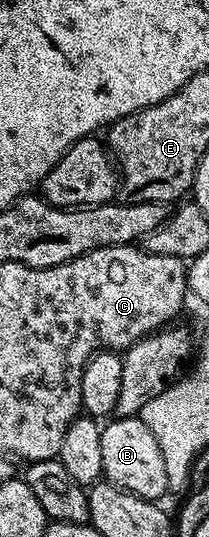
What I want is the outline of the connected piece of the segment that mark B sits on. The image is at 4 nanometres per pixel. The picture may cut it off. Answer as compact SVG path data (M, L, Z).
M139 417L113 418L100 428L102 433L102 469L103 478L115 487L134 493L143 499L163 500L168 491L166 465L162 461L162 449L154 441L154 433Z

